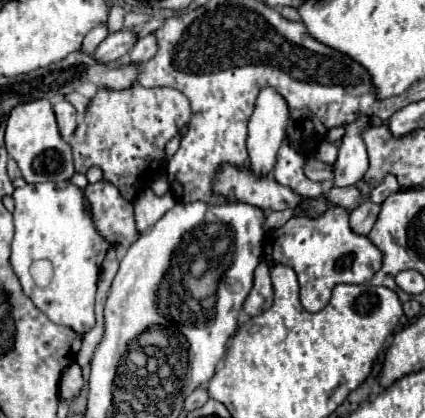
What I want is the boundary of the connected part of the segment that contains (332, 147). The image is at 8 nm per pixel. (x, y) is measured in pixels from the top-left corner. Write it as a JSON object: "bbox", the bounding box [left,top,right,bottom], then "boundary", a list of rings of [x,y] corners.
{"bbox":[317,141,338,165],"boundary":[[[323,141],[318,149],[317,158],[330,165],[333,165],[336,161],[338,154],[338,148],[335,144],[328,141]]]}

